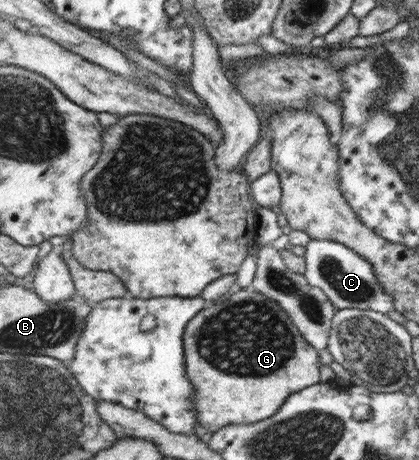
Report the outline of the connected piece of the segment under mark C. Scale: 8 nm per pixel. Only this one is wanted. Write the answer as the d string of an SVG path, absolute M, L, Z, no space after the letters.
M309 240L304 246L304 278L310 286L319 288L335 309L357 308L387 314L393 309L391 296L378 284L370 264L343 244Z

